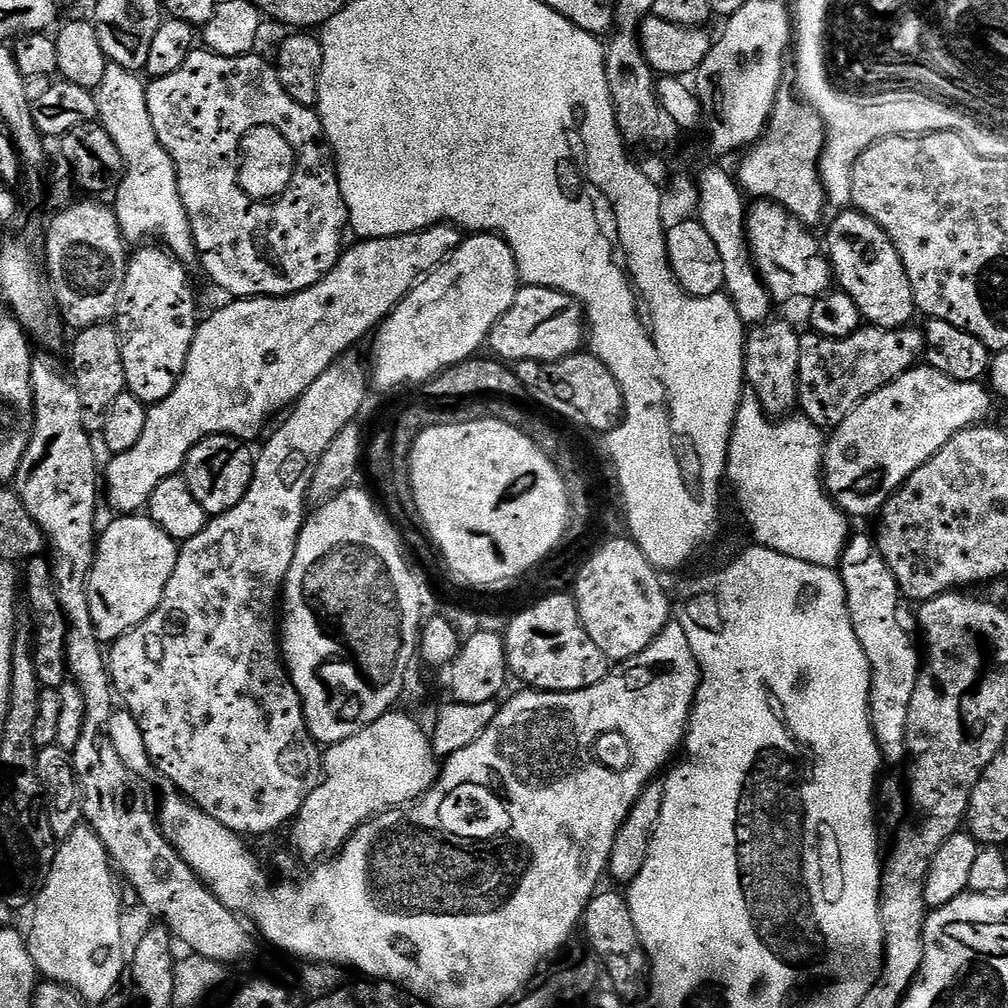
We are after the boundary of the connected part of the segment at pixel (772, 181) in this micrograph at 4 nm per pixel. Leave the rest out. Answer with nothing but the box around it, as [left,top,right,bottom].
[738,90,826,226]

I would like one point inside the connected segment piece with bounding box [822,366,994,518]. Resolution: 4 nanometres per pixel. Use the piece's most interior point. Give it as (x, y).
(870, 455)

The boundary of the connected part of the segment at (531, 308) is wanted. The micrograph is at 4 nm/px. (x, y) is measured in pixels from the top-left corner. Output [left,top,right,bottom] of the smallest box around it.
[488,287,586,364]

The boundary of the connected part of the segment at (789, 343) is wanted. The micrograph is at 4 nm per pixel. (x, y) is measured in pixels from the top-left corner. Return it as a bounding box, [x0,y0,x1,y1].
[744,319,801,418]

